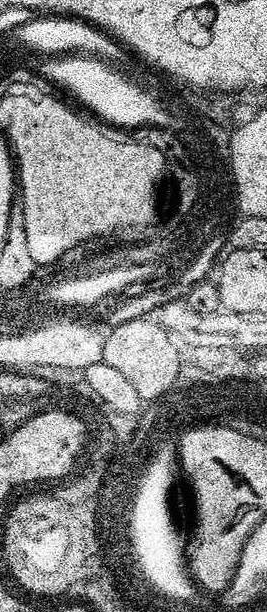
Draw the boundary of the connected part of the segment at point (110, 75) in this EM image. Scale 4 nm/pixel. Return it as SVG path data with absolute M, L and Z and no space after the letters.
M68 54L65 56L50 56L43 59L40 66L37 65L36 71L38 75L51 85L56 84L60 88L68 90L79 102L86 107L94 110L102 119L116 125L135 130L138 122L143 120L146 122L154 122L156 118L164 118L164 114L158 108L160 102L158 96L153 94L145 94L145 92L128 79L124 78L120 73L116 72L107 61L94 58L91 55Z

